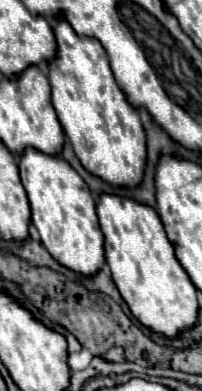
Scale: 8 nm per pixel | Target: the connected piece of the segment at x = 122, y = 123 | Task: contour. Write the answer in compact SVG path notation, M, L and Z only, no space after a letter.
M59 20L55 22L57 58L49 62L49 82L53 92L53 108L73 146L83 168L109 182L115 188L135 188L143 182L147 164L145 130L139 112L125 100L119 90L105 48L99 40L77 36L73 28Z

